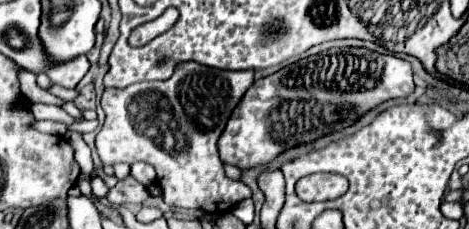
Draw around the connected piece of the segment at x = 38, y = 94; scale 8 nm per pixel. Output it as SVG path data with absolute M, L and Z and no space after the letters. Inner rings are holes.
M18 71L18 81L20 81L20 89L22 89L22 95L26 95L30 101L34 103L48 103L48 105L62 105L64 101L50 95L48 91L40 89L36 85L36 75L34 73L28 73L28 71Z

